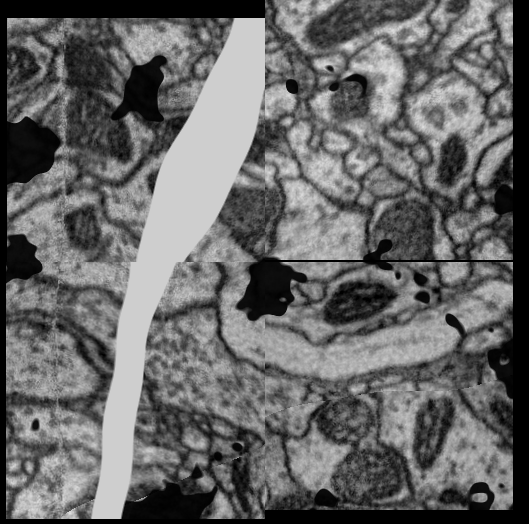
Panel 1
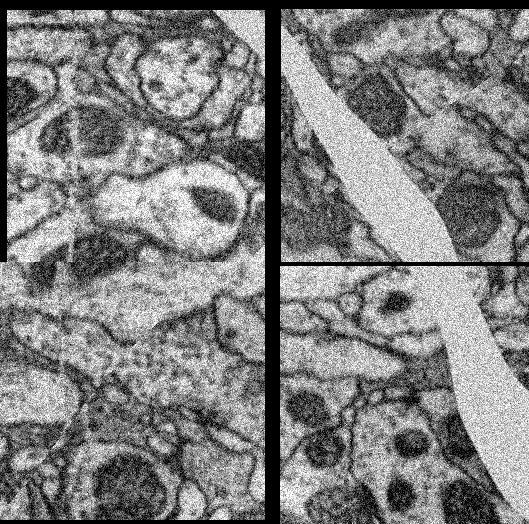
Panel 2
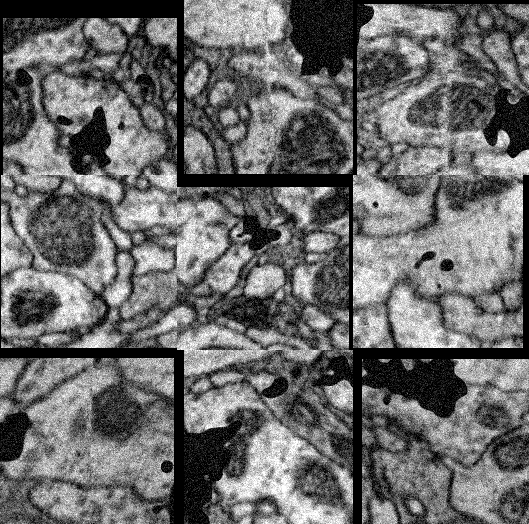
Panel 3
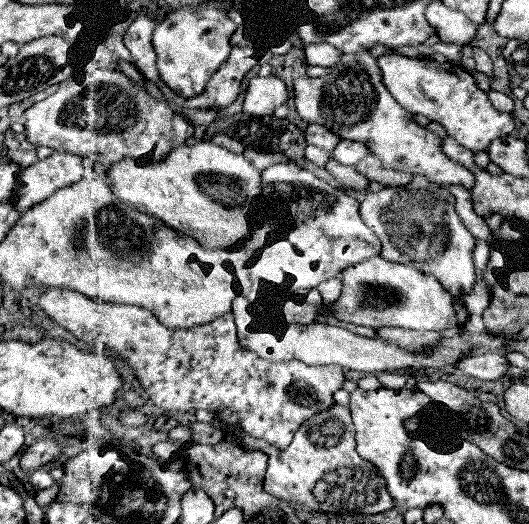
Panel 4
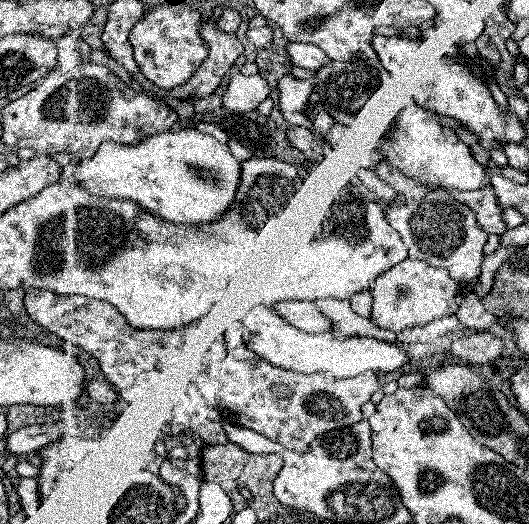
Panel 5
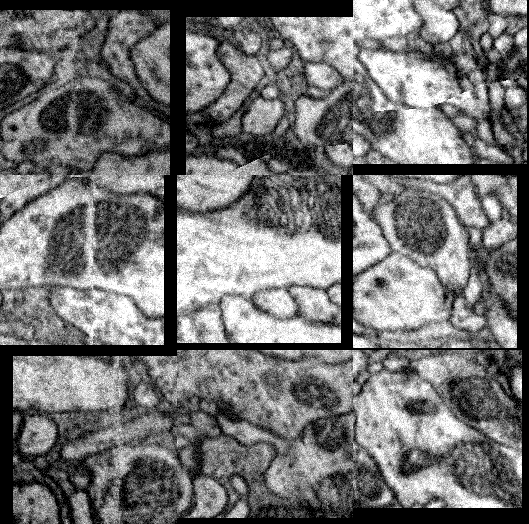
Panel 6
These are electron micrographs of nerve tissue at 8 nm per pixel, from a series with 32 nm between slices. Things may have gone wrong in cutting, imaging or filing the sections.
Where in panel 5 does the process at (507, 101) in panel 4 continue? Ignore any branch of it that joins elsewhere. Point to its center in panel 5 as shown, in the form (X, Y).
(521, 107)

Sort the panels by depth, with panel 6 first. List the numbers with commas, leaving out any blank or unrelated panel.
6, 5, 2, 4, 3, 1

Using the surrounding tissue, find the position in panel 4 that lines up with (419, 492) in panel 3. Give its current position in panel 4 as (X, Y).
(234, 480)

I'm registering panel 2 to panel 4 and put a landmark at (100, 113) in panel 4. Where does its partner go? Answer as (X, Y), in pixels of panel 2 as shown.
(85, 137)

